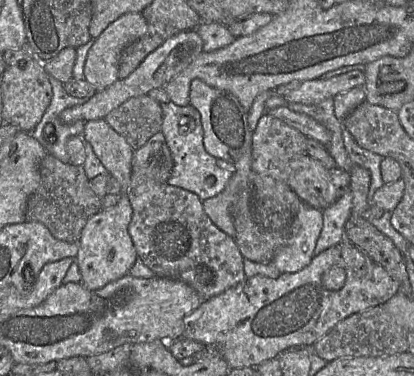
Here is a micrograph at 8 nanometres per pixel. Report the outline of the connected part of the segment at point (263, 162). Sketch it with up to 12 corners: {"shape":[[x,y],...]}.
{"shape":[[265,113],[252,135],[252,171],[287,183],[307,137]]}

